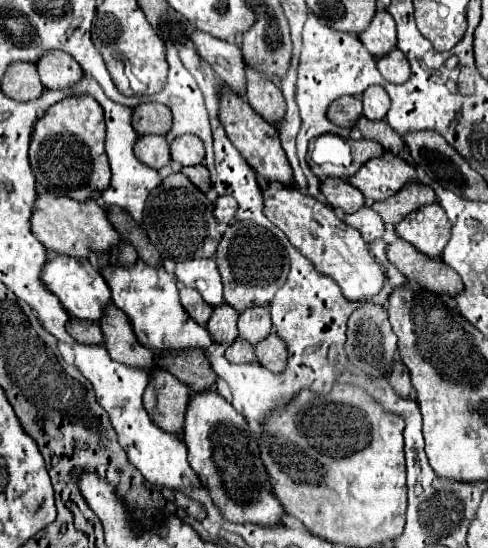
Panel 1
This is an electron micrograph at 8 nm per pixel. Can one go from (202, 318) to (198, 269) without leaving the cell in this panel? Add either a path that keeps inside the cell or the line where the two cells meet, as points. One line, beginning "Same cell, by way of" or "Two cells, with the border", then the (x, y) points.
Two cells, with the border (179, 285), (195, 289), (198, 293), (200, 293), (202, 299), (204, 299), (204, 301), (208, 303), (208, 305), (213, 306)

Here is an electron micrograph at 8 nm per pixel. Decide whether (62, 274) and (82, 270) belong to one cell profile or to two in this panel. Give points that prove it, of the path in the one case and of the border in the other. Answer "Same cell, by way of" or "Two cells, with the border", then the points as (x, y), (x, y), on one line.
Same cell, by way of (74, 279)

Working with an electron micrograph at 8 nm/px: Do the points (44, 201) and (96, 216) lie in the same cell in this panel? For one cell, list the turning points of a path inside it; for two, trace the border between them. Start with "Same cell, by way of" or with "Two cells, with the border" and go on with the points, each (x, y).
Same cell, by way of (70, 217)

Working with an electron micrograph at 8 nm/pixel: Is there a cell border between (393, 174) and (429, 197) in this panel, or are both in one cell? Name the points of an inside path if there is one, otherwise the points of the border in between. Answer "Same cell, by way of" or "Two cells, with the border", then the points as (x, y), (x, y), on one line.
Two cells, with the border (370, 202), (383, 201), (389, 199), (390, 197), (392, 197), (392, 195), (396, 195), (398, 191), (401, 191), (408, 183), (419, 180)

